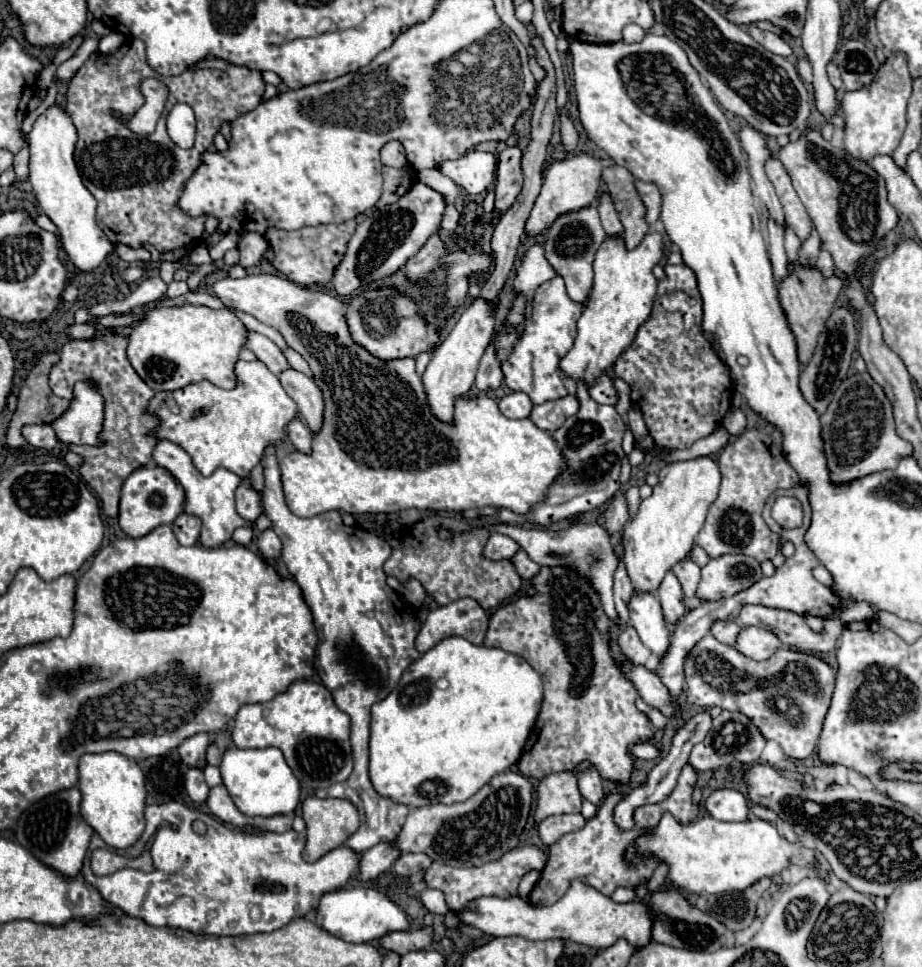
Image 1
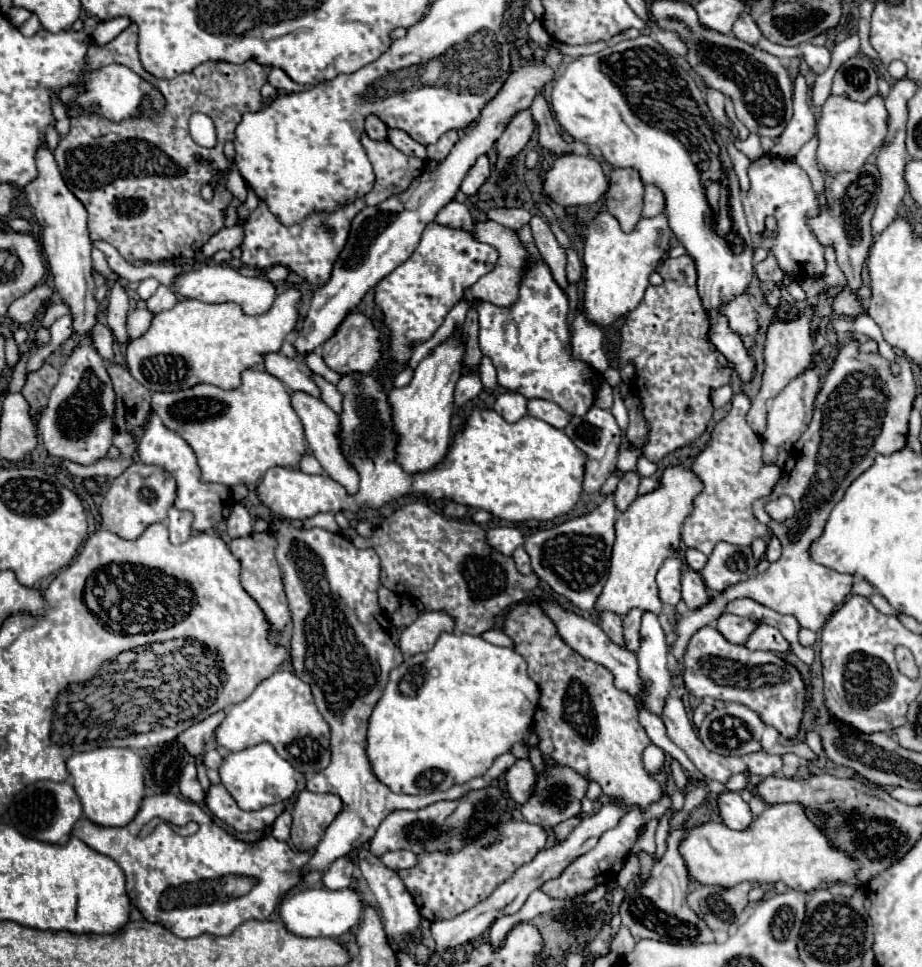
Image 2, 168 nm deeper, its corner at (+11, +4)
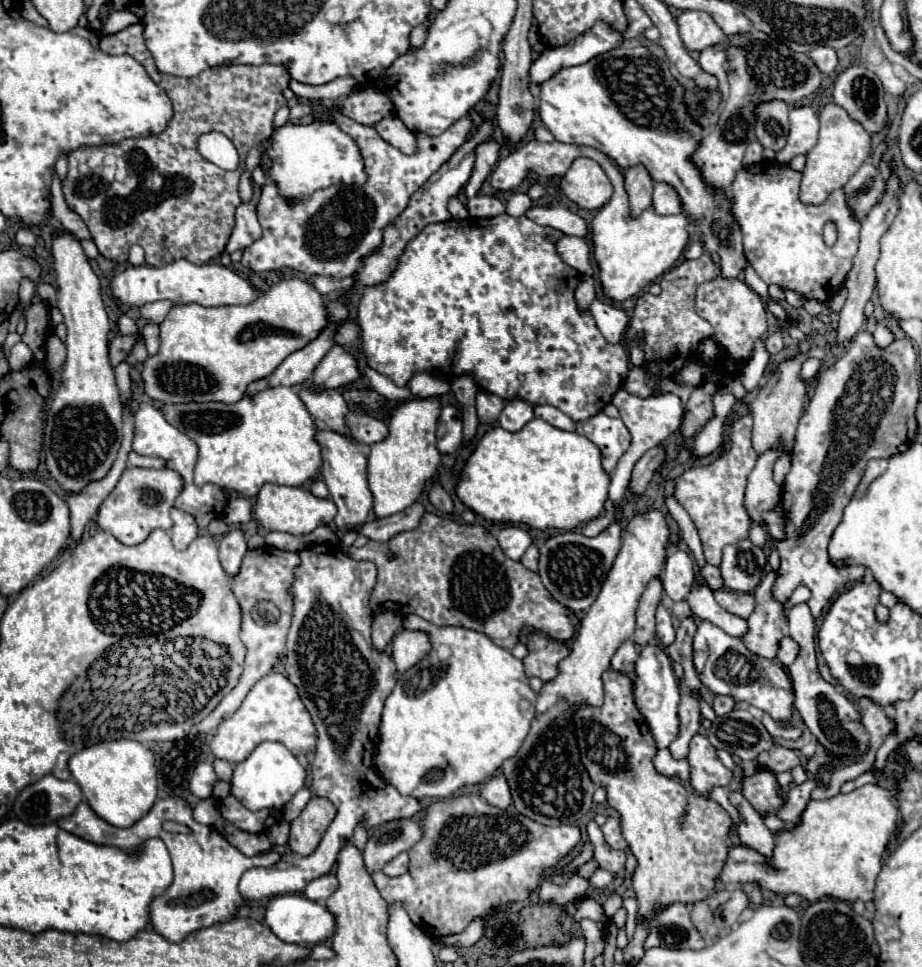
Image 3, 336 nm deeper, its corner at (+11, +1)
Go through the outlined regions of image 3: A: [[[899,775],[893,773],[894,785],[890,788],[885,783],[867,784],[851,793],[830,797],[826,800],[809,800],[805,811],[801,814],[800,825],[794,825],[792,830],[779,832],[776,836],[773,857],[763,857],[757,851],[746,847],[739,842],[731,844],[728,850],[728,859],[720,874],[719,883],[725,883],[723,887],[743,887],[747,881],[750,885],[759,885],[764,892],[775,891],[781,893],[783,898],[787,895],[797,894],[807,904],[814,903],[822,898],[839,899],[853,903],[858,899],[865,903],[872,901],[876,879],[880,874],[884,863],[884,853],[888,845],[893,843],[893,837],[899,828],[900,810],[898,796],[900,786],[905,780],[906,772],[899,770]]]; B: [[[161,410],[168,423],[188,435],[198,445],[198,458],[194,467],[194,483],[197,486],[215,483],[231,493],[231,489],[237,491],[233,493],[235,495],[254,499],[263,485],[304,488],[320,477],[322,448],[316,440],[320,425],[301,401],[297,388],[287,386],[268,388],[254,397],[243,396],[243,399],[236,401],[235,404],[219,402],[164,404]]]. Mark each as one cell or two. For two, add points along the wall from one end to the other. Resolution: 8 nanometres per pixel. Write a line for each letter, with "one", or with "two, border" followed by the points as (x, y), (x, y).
A: one
B: one

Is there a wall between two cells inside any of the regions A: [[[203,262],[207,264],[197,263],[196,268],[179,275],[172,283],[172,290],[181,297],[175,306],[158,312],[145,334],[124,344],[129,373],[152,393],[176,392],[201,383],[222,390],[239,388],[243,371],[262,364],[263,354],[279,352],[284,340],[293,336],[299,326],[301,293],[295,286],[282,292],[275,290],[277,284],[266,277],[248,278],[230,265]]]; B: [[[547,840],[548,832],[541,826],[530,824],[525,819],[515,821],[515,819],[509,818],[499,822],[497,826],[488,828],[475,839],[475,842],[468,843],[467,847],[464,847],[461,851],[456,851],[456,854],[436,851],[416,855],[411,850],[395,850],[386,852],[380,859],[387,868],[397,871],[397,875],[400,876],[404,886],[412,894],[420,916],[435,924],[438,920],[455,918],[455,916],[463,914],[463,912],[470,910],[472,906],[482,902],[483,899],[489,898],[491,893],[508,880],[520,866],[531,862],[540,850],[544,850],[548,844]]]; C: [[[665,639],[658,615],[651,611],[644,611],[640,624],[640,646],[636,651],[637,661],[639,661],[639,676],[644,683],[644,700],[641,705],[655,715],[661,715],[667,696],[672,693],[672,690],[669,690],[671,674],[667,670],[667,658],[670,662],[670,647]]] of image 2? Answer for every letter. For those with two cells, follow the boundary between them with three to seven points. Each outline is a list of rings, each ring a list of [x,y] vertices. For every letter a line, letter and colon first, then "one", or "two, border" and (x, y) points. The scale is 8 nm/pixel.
A: two, border (279, 291), (267, 311), (254, 315), (244, 313), (234, 301), (181, 298)
B: two, border (417, 855), (414, 865), (397, 871)
C: one

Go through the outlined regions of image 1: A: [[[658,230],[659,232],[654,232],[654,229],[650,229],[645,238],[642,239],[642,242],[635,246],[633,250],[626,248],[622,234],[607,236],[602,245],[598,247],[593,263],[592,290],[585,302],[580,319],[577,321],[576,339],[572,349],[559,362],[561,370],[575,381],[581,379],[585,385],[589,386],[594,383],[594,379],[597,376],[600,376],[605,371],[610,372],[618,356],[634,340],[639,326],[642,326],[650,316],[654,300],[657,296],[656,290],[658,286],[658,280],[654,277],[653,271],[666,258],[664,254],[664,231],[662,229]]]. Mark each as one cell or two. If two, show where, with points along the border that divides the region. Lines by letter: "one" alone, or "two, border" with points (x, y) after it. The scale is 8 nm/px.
A: one

